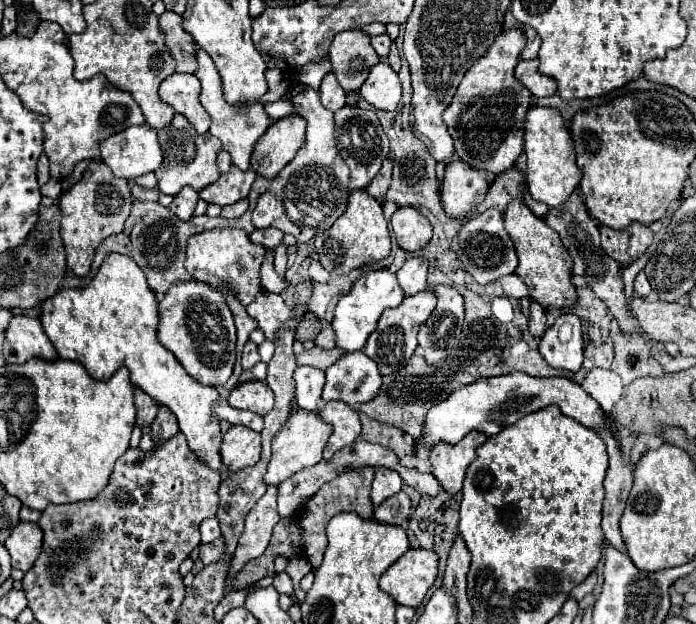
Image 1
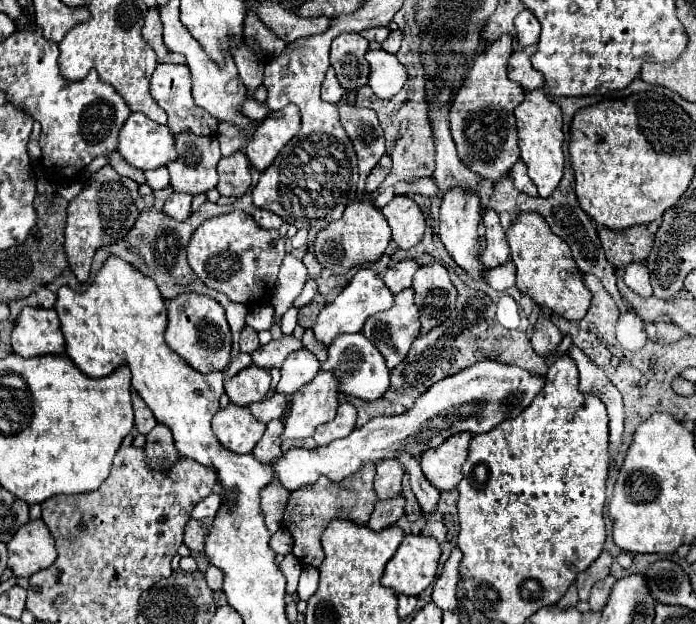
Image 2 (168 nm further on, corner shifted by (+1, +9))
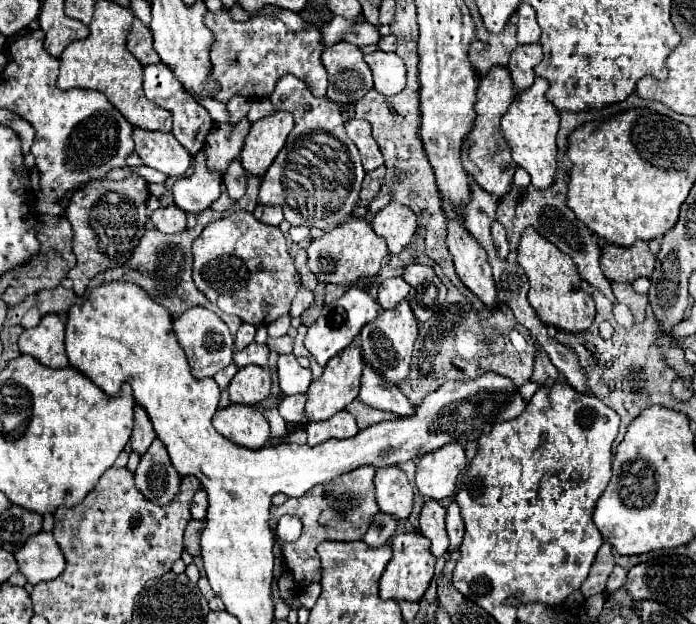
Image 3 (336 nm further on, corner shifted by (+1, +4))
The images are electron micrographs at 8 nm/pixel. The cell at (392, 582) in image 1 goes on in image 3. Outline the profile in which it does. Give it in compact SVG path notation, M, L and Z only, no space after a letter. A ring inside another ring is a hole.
M419 532L397 534L391 540L391 548L393 548L393 558L389 560L383 572L383 578L379 582L379 596L383 600L389 600L389 598L409 600L409 602L421 600L421 596L429 588L429 582L435 574L435 556L429 550L429 540Z

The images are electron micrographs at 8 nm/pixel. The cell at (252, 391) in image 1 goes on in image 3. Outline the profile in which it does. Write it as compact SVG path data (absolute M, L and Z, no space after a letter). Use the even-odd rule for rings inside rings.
M243 366L229 384L229 398L233 404L259 404L267 398L271 388L269 370L261 366Z

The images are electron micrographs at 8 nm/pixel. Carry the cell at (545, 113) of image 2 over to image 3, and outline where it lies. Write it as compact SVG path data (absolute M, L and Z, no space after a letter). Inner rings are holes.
M535 78L533 86L525 92L519 92L515 102L509 106L509 112L501 118L501 128L503 128L503 134L509 142L509 146L511 146L513 160L529 172L531 184L539 190L545 190L547 186L553 184L555 170L557 170L555 136L559 130L559 112L545 98L547 88L549 86L547 86L545 78Z

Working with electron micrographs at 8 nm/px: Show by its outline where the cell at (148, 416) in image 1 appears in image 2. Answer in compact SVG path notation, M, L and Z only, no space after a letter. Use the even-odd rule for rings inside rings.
M135 391L131 393L131 399L133 399L133 411L135 411L135 427L141 435L147 435L157 425L157 421L151 409L145 405L145 401Z

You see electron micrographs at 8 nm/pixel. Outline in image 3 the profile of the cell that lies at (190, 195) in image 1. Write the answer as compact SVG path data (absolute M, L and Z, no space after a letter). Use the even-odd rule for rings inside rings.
M171 204L171 206L167 206L167 208L155 210L155 212L151 214L151 222L153 222L153 226L155 226L157 230L161 230L161 232L165 232L165 234L175 234L175 232L181 232L181 230L187 228L185 216L187 216L187 214L185 214L179 206Z

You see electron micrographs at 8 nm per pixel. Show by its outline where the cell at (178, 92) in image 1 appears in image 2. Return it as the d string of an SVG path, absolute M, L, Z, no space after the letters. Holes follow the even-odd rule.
M157 65L153 75L151 75L151 95L159 103L159 107L167 113L169 123L167 127L177 135L177 133L195 133L201 137L213 137L217 133L219 121L215 117L209 117L199 105L195 105L193 95L191 95L191 73L187 65Z

